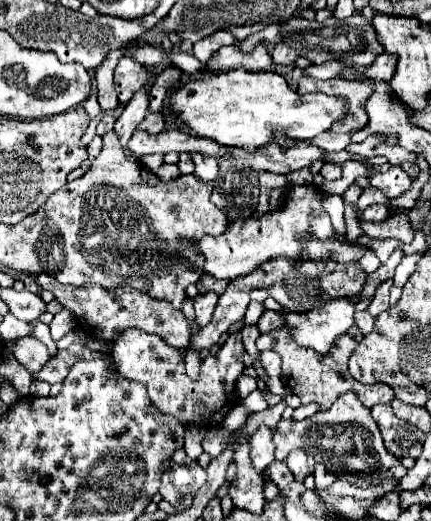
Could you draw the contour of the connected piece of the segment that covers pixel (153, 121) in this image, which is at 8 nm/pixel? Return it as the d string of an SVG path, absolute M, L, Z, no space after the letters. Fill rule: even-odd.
M148 111L144 121L138 123L138 129L148 129L153 128L153 134L160 133L165 126L165 117L162 117L162 113L152 113Z

